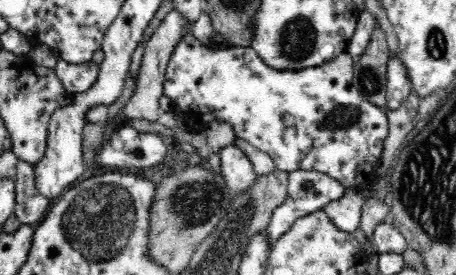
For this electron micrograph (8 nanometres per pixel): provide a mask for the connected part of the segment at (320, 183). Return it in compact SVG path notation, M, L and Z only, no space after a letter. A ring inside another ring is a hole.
M297 170L289 174L286 199L274 210L270 223L266 227L268 242L271 245L292 227L299 217L304 217L314 211L322 210L326 203L340 199L345 192L344 186L332 176L325 175L320 171Z

